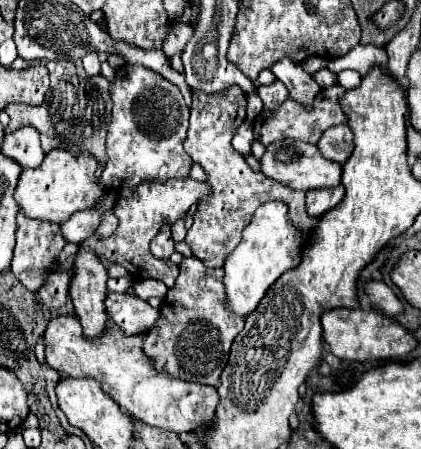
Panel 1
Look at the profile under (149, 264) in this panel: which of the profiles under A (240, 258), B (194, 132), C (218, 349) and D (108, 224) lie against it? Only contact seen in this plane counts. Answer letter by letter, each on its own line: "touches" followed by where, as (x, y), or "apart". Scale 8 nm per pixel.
A: apart
B: touches (208, 195)
C: touches (177, 277)
D: touches (113, 230)

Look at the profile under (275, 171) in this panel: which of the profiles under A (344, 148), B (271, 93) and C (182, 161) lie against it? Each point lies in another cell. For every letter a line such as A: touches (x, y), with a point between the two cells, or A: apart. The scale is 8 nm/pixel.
A: touches (327, 158)
B: apart
C: apart

